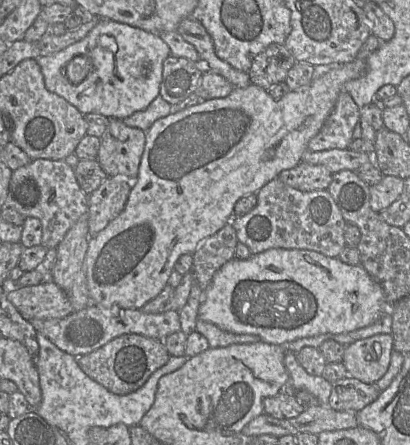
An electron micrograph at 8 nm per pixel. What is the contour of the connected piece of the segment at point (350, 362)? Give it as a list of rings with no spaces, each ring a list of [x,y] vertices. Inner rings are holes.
[[[376,334],[347,345],[342,363],[349,377],[376,383],[389,367],[392,350],[392,335]]]

